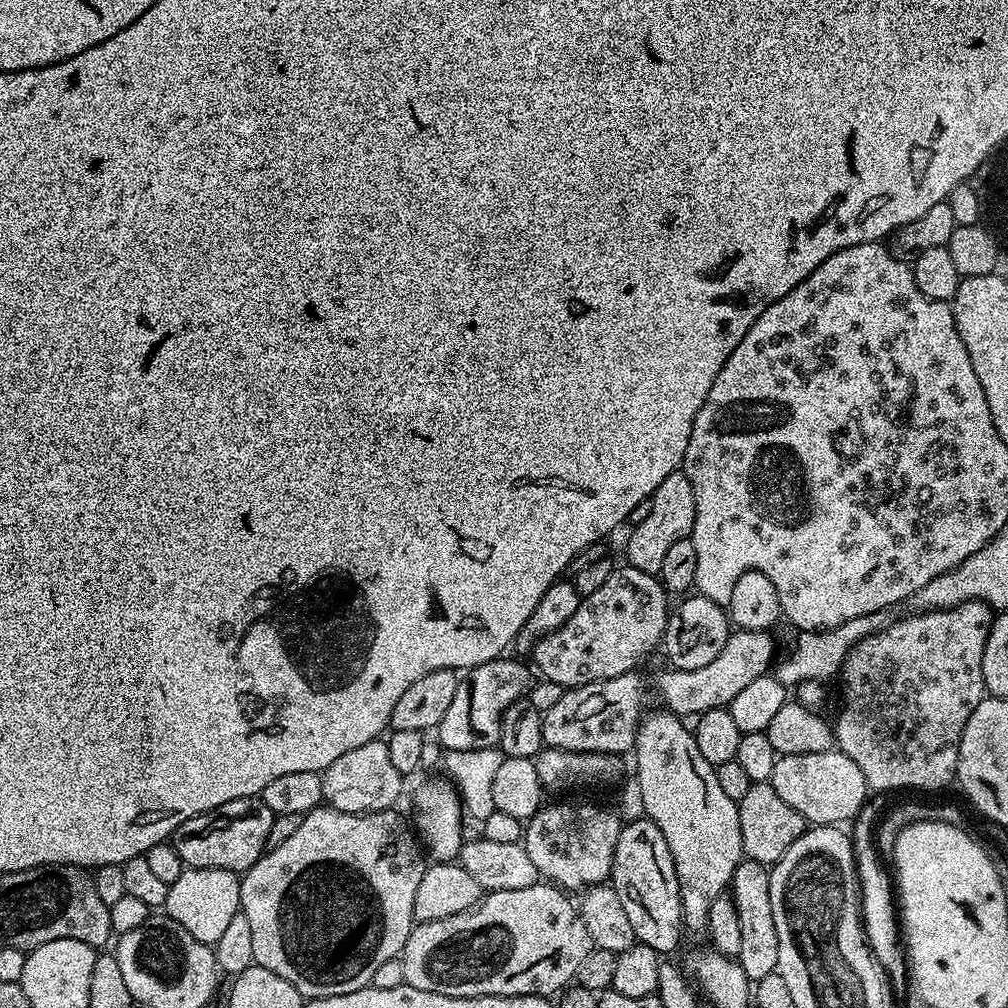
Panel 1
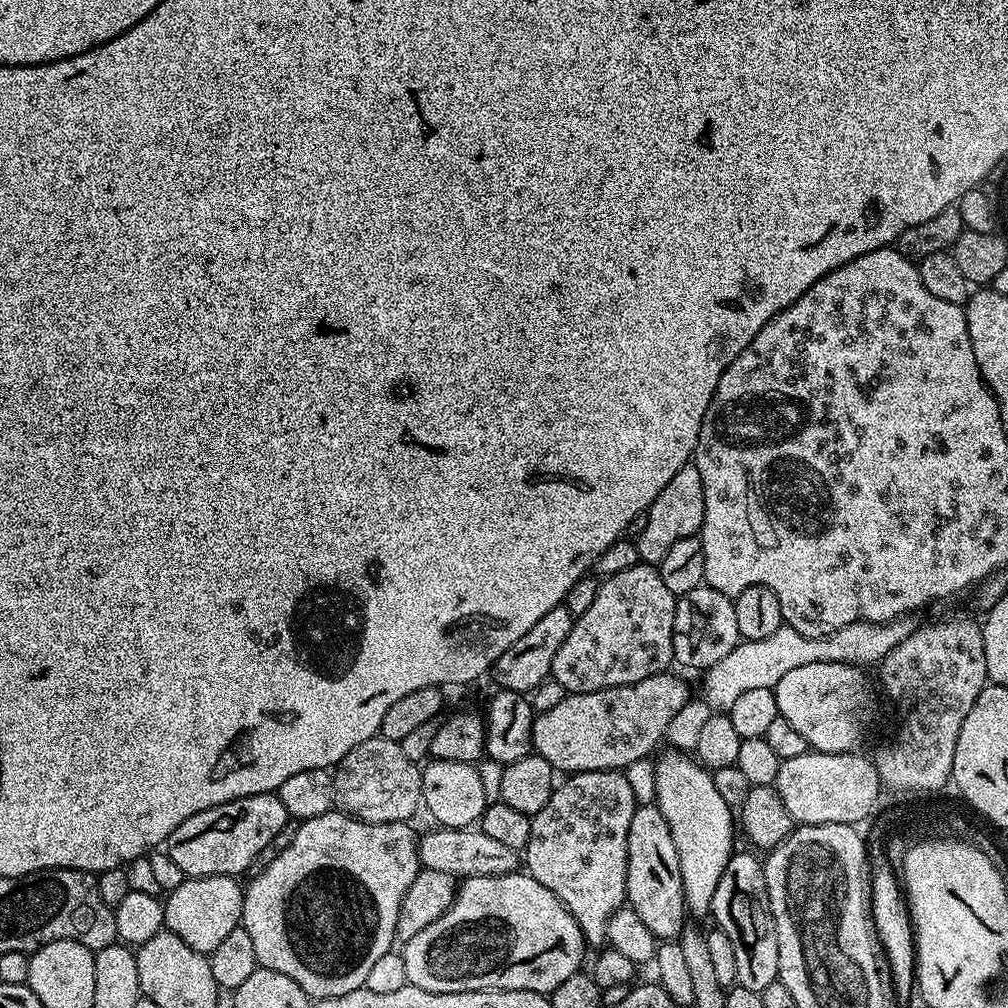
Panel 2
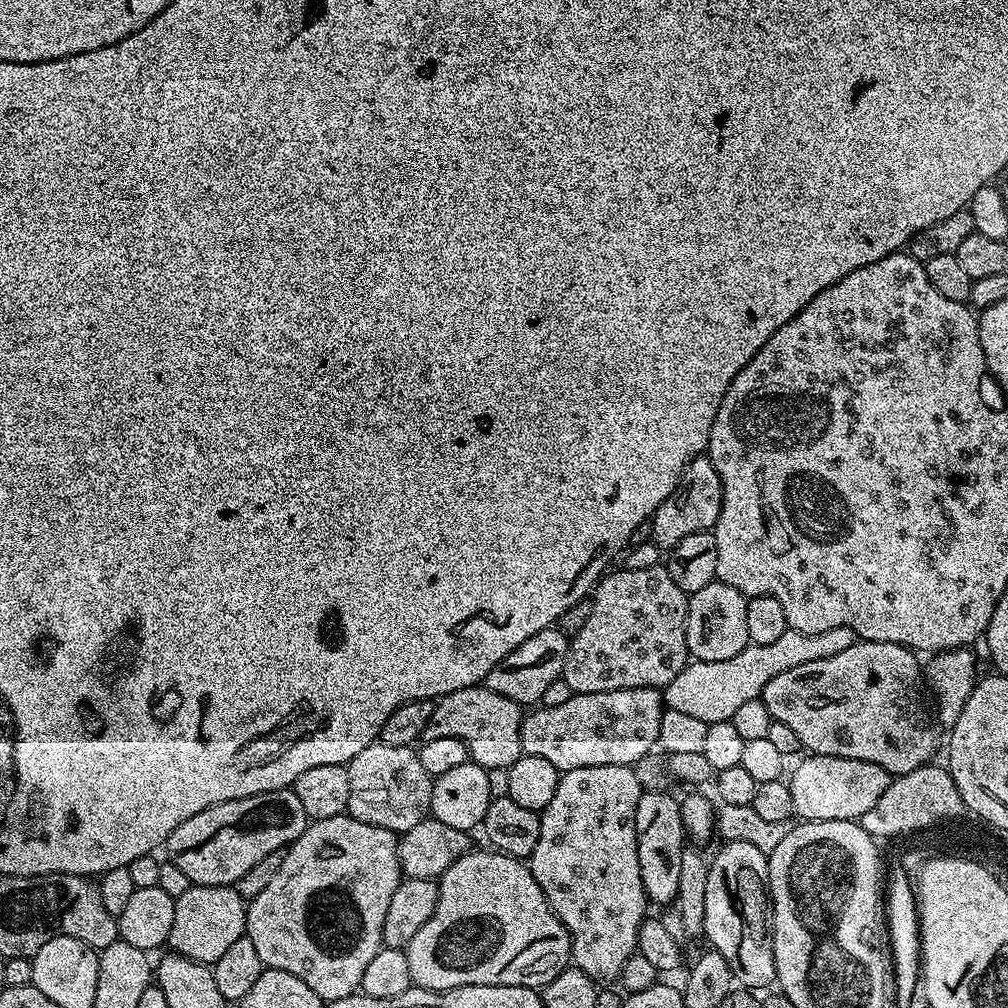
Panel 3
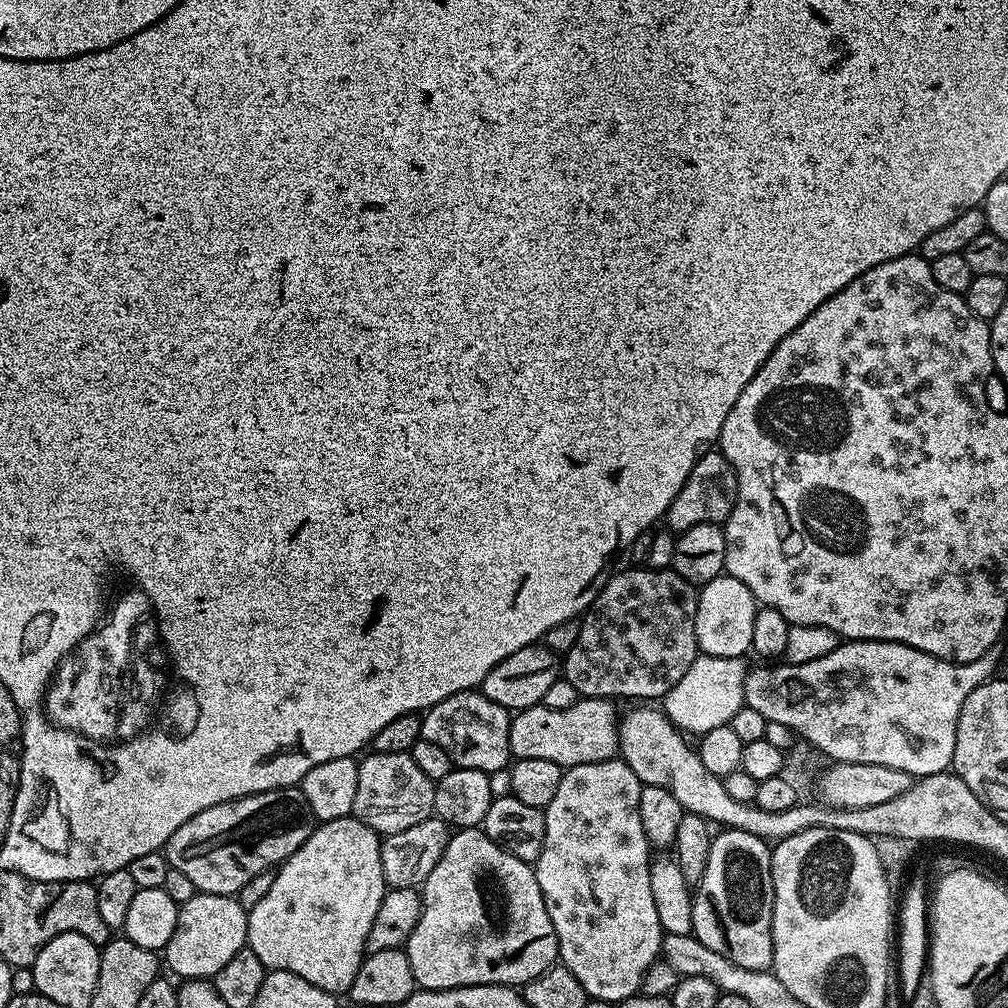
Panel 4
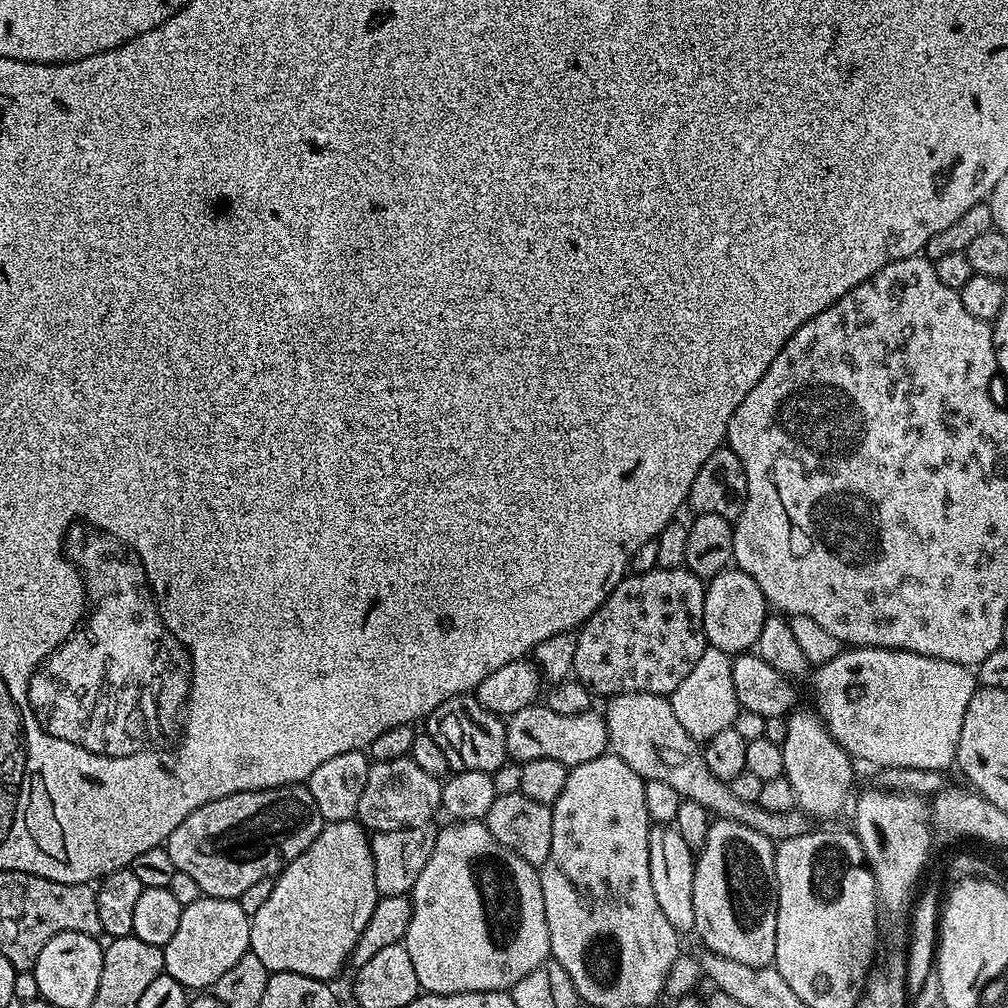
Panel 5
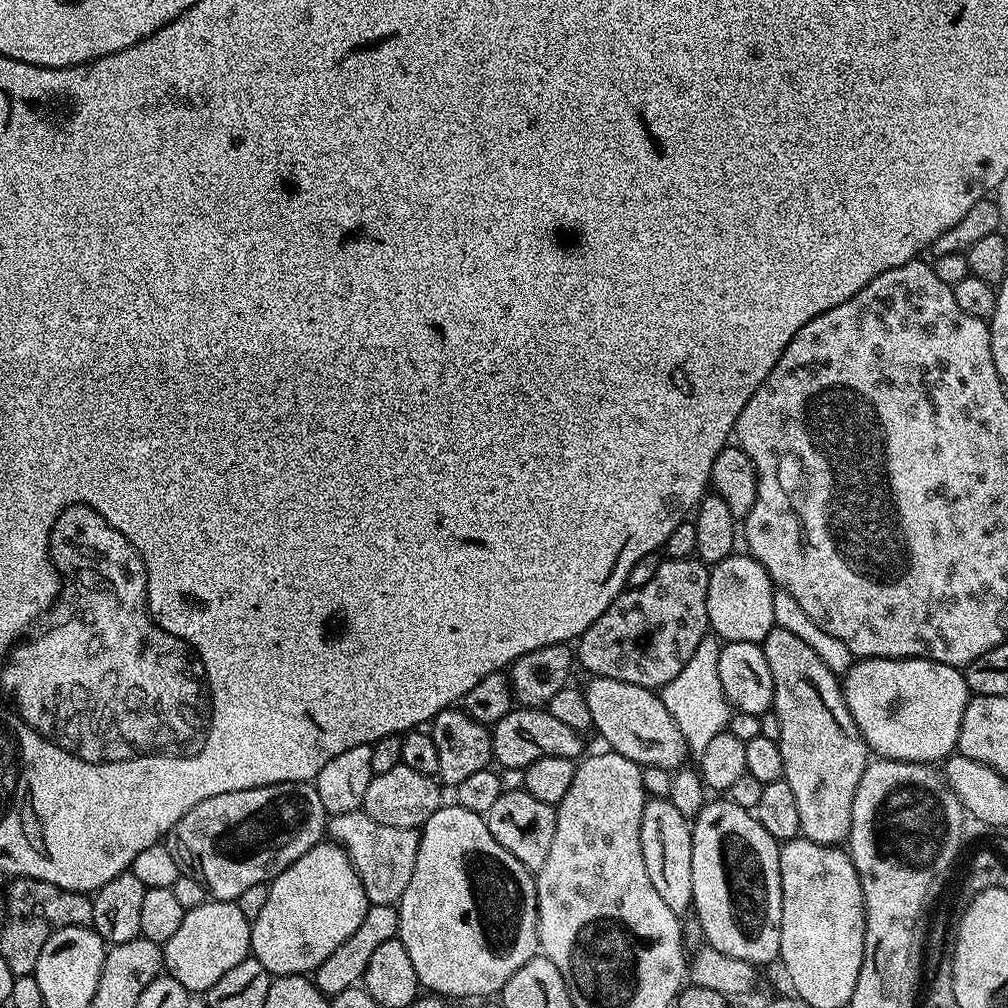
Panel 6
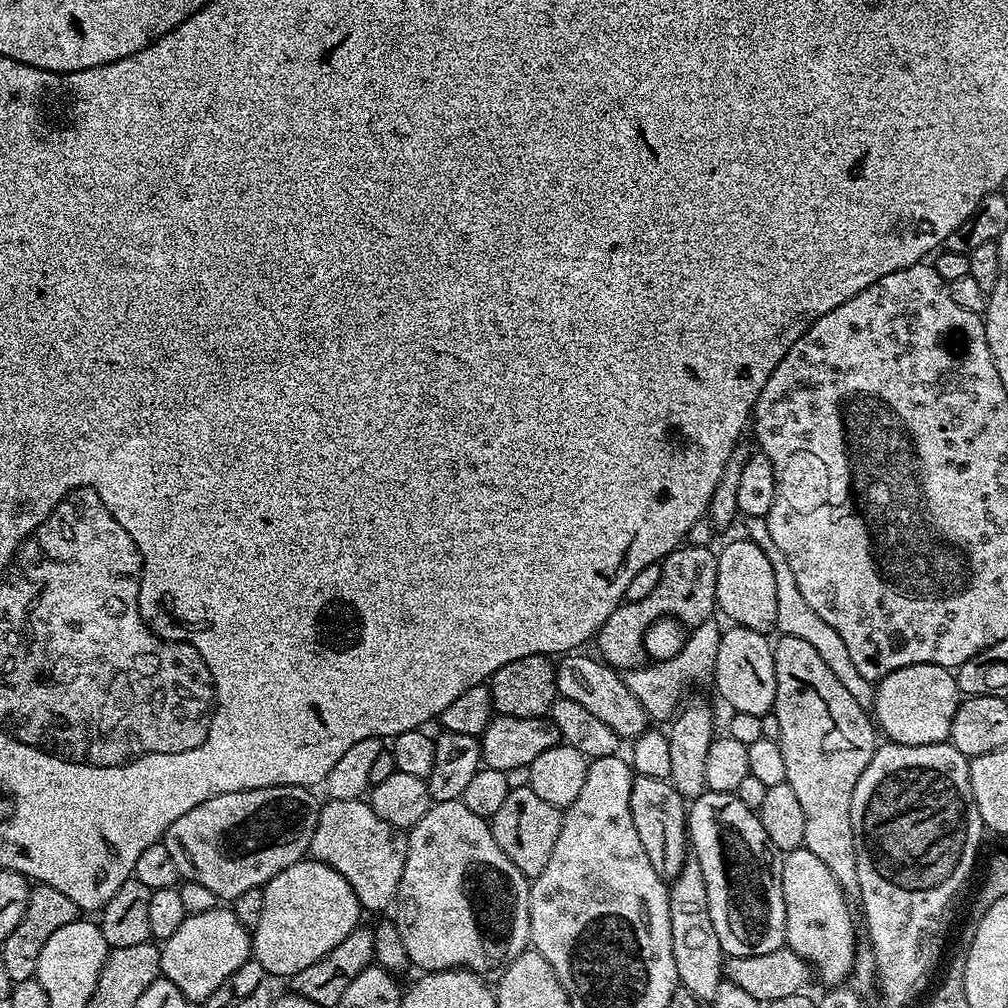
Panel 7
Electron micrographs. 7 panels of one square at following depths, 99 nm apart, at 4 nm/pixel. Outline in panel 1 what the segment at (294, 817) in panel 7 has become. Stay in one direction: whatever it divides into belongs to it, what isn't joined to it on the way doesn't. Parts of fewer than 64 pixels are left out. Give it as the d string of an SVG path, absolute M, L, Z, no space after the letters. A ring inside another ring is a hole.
M238 798L182 822L182 826L172 832L170 842L174 850L178 850L178 858L182 858L187 867L230 870L243 874L264 855L273 819L270 806L266 806L259 798Z

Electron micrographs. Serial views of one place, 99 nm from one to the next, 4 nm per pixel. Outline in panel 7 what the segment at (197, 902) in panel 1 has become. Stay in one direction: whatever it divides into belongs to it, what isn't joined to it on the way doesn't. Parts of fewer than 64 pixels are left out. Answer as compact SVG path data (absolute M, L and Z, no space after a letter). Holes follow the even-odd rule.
M217 906L214 910L206 910L206 914L184 917L182 926L178 926L178 930L174 930L174 934L163 941L160 948L160 970L163 979L174 982L174 986L182 990L189 1002L203 1002L210 998L210 994L214 994L214 990L218 990L218 986L222 986L222 982L226 982L226 978L230 978L230 974L234 974L234 970L238 970L238 966L248 963L251 952L252 938L249 929L238 922L231 907Z

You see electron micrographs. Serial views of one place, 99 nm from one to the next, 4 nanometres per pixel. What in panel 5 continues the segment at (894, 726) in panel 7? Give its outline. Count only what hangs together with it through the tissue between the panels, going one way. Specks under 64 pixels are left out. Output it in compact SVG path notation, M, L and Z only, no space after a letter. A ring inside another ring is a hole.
M859 646L841 650L830 662L819 665L811 673L811 680L812 692L816 695L815 711L849 756L868 764L880 764L881 769L921 768L935 772L953 767L958 738L962 734L962 718L978 687L973 669L963 664L903 652L901 648Z

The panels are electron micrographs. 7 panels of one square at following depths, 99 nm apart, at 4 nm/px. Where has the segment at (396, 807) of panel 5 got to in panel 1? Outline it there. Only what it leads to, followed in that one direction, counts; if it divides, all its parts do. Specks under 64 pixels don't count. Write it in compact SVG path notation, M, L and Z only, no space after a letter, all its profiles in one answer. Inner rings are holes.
M380 738L366 742L366 746L357 746L356 749L349 750L347 754L342 754L342 758L330 762L322 770L324 804L329 808L337 808L339 812L386 812L395 809L400 795L404 792L404 784L405 777L401 776L400 771L390 762L388 745Z

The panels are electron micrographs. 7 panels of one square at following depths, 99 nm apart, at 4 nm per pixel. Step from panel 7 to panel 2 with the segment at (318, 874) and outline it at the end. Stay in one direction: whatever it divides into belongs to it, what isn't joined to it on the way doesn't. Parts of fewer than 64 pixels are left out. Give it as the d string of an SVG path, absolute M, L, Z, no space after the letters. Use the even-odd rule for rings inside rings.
M333 810L322 814L318 818L310 818L303 821L297 827L294 834L294 842L266 866L266 870L255 873L252 881L244 888L244 919L242 926L246 934L254 942L254 954L259 967L278 970L278 974L286 974L293 982L298 982L302 990L313 1001L334 998L342 994L350 994L354 990L364 987L366 974L370 974L372 967L378 963L382 954L393 951L397 943L396 927L398 926L398 910L402 906L402 898L406 898L406 890L410 890L410 882L419 874L420 851L418 849L418 832L412 829L413 825L408 822L366 822L349 816L339 810Z

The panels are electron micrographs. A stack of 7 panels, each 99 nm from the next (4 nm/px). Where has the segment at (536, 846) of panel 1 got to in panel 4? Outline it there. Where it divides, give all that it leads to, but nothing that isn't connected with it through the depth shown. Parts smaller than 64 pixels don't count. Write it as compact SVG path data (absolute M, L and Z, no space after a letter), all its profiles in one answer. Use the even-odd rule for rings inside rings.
M620 758L603 760L597 764L583 764L567 769L558 782L558 791L554 794L550 806L543 809L544 821L546 822L546 838L542 842L542 854L536 859L535 870L538 878L538 886L542 890L542 898L546 902L546 914L550 914L550 922L554 922L554 934L558 938L560 954L559 963L568 968L582 982L589 998L605 1000L614 1006L619 1005L621 1000L629 1000L637 995L640 983L646 974L646 970L661 955L665 931L661 928L658 920L657 907L654 906L654 894L650 894L650 845L646 834L642 830L642 818L640 817L640 780L635 776L634 770Z

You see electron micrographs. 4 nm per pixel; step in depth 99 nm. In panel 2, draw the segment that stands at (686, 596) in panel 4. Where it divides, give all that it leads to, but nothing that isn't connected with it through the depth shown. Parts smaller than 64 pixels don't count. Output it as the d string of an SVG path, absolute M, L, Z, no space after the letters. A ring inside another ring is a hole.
M621 538L598 554L594 568L601 577L612 577L601 583L594 606L590 606L586 614L573 619L566 642L562 642L558 654L554 654L551 679L558 681L568 692L572 688L580 688L578 694L590 694L588 688L597 692L630 686L659 672L668 672L674 664L674 614L678 598L670 594L670 589L663 584L659 567L641 562L635 539Z

